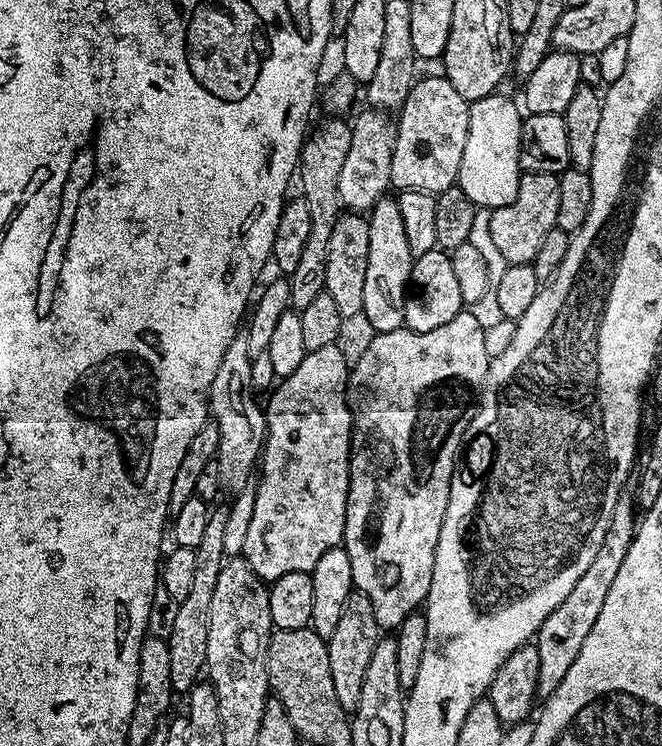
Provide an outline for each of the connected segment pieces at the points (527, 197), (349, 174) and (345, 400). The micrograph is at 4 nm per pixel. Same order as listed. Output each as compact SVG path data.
M524 172L518 182L518 194L514 202L491 209L490 238L494 238L494 246L498 246L508 265L531 264L546 234L556 227L559 181L559 175L554 172Z
M367 110L351 121L352 137L342 175L338 177L338 194L345 209L367 213L379 200L385 199L392 183L392 151L396 145L394 124L383 111Z
M335 343L322 346L322 350L306 352L298 370L283 377L275 385L268 404L266 400L266 435L264 450L258 461L254 515L250 518L242 553L250 570L265 582L282 578L282 574L311 574L314 566L318 566L318 558L322 558L326 550L337 547L344 539L348 454L352 451L352 406L350 360L344 357L340 347L339 343Z

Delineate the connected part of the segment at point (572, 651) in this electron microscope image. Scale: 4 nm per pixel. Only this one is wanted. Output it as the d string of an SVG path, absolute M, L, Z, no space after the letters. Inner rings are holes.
M621 494L614 502L614 510L610 514L610 522L606 530L606 538L602 538L602 546L598 546L598 554L594 554L594 562L586 566L586 574L574 582L574 590L562 598L562 606L554 609L542 622L536 632L534 643L538 650L538 686L536 695L547 698L562 686L562 678L570 666L574 666L574 658L578 658L578 650L582 650L582 642L586 642L586 634L594 630L594 622L598 622L598 614L602 611L602 602L606 602L606 593L618 575L618 566L622 566L622 558L626 558L626 550L630 550L630 542L636 533L638 523L638 505L631 495Z

